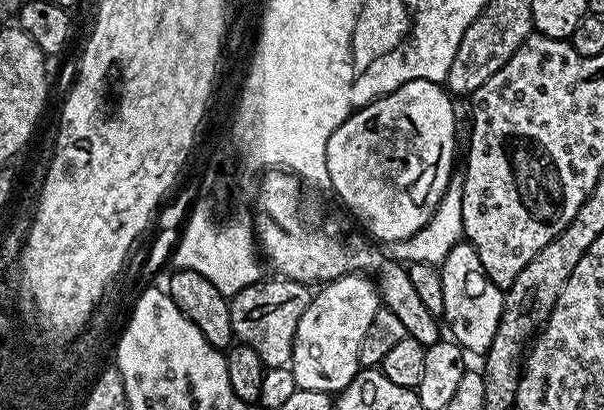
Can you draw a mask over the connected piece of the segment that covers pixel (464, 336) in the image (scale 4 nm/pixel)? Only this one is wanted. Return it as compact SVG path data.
M461 241L455 245L448 253L447 257L440 264L442 272L442 284L444 285L444 323L450 326L449 334L452 336L453 342L462 348L463 352L469 353L471 356L485 356L492 345L492 337L496 337L496 329L500 325L500 317L502 310L506 308L503 288L498 287L484 273L484 269L480 265L480 257L476 253L476 249L471 243Z

